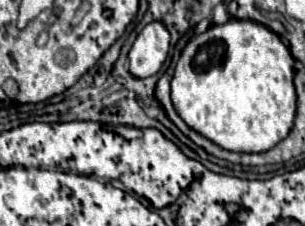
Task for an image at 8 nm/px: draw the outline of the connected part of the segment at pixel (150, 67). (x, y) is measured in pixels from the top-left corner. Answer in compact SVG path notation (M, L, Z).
M149 23L135 39L129 51L131 75L143 79L155 75L169 53L169 33L161 23Z

